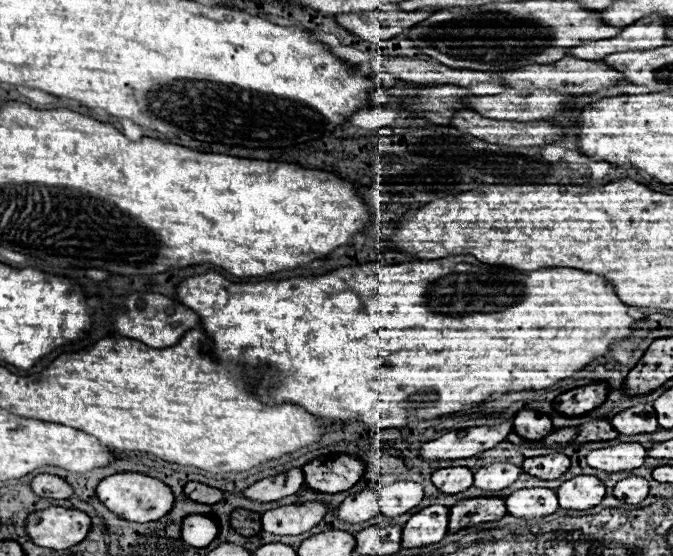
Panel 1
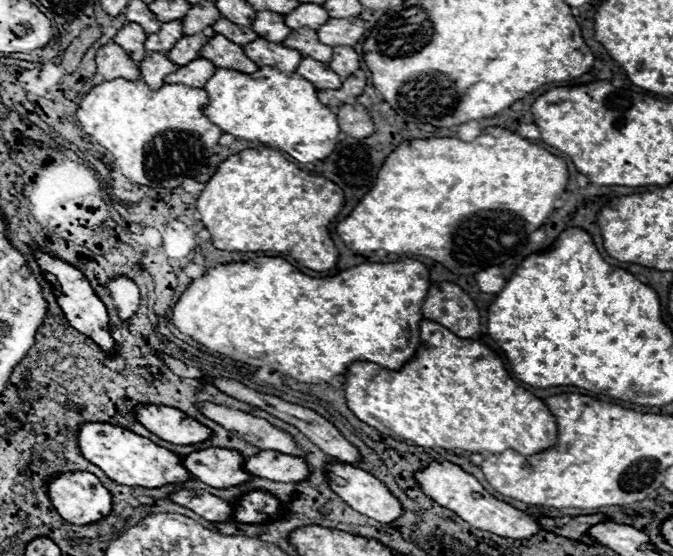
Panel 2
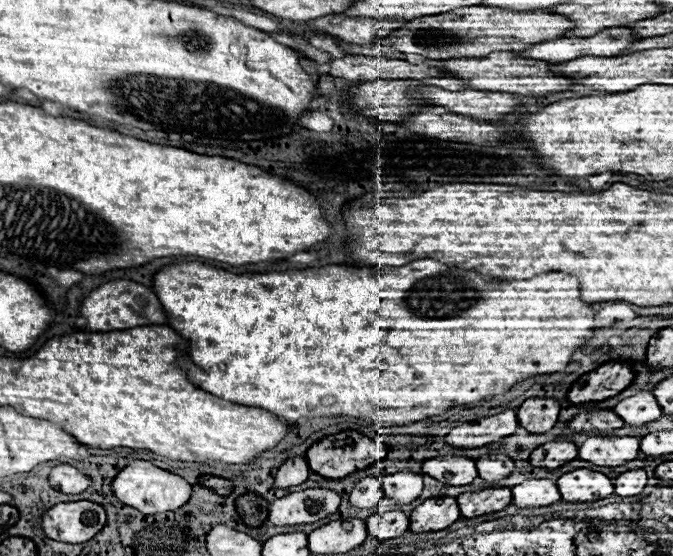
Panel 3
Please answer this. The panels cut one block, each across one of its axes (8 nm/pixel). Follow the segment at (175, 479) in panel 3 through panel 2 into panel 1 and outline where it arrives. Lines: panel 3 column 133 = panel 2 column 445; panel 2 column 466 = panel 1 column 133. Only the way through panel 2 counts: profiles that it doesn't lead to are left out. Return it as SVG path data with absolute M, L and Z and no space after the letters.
M122 472L122 474L112 474L112 476L104 478L96 486L96 496L118 518L128 520L128 522L138 522L138 524L152 522L152 520L158 520L158 518L166 516L170 512L172 504L174 504L172 490L166 484L162 484L156 478L138 474L138 472Z

